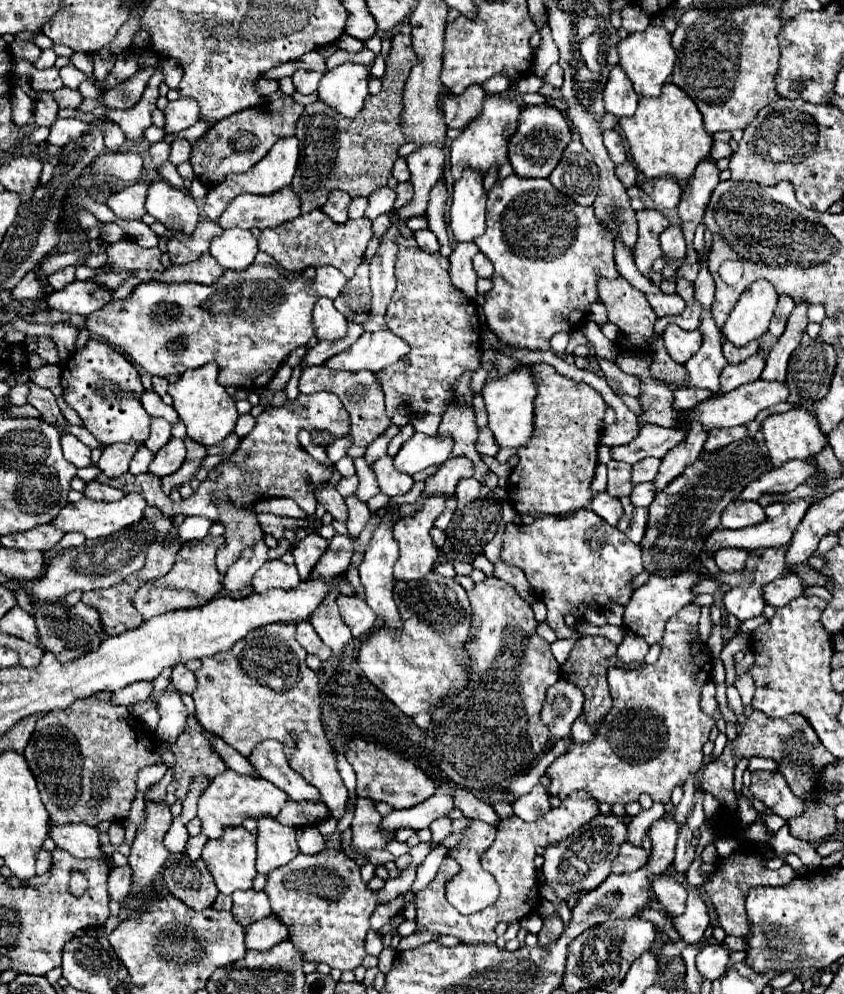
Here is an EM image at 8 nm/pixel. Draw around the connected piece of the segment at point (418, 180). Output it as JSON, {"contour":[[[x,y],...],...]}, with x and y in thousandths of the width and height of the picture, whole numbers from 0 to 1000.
{"contour":[[[502,147],[500,151],[493,151],[486,157],[481,157],[481,165],[483,165],[483,171],[488,177],[486,183],[491,187],[491,197],[481,207],[469,211],[469,217],[474,223],[481,223],[491,217],[505,215],[509,191],[524,177],[526,149]]]}

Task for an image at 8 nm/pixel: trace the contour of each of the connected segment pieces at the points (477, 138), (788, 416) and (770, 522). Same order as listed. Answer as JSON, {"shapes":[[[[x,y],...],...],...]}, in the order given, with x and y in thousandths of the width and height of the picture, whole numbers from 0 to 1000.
{"shapes":[[[[576,95],[569,117],[562,119],[562,123],[557,123],[547,131],[547,135],[540,141],[536,141],[536,145],[533,145],[533,175],[536,175],[536,179],[543,181],[552,165],[576,173],[585,165],[602,163],[602,139],[611,129],[614,115],[616,115],[616,107],[611,101],[595,97],[595,95]]],[[[938,410],[934,414],[929,414],[929,416],[917,416],[917,419],[908,421],[905,427],[903,427],[903,435],[908,439],[910,457],[912,457],[912,463],[915,463],[917,471],[927,469],[929,465],[934,465],[938,461],[967,459],[981,447],[981,441],[972,433],[969,423],[960,414],[955,416],[955,412],[950,412],[950,410]]],[[[945,501],[941,505],[919,505],[919,507],[910,507],[905,509],[908,513],[908,525],[898,527],[898,529],[886,529],[879,533],[860,533],[860,531],[851,531],[841,537],[841,541],[836,543],[836,555],[846,557],[855,551],[874,551],[874,553],[884,553],[884,555],[893,555],[898,551],[917,551],[917,549],[929,549],[931,545],[936,545],[943,529],[948,527],[948,523],[953,521],[955,513],[960,511],[960,503]]]]}

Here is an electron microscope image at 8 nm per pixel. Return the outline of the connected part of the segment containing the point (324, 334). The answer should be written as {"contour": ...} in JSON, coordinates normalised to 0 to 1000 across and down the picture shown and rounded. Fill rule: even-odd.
{"contour":[[[379,300],[370,312],[372,338],[377,342],[403,342],[410,338],[410,320],[396,310],[391,300]]]}

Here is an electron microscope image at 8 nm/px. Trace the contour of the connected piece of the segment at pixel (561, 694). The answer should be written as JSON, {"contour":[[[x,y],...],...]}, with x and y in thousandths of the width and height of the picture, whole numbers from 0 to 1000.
{"contour":[[[664,682],[647,696],[647,706],[642,712],[642,726],[659,742],[673,742],[678,726],[687,720],[692,708],[692,698],[678,686]]]}

